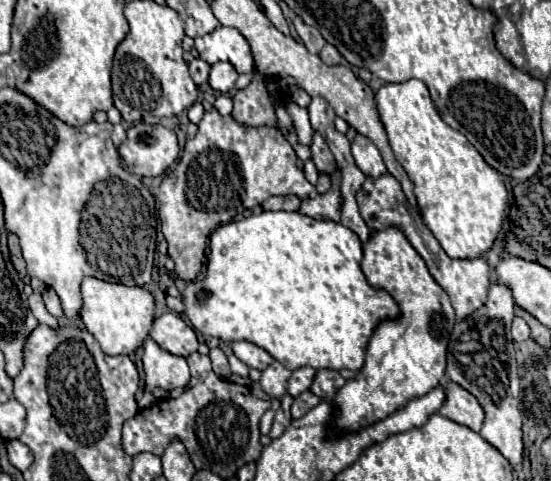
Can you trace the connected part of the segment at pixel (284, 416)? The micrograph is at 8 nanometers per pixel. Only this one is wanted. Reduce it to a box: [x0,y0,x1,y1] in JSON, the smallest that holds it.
[270,395,292,439]

